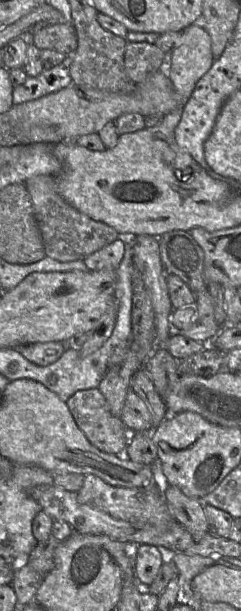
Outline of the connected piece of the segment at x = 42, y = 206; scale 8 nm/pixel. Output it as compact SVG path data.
M39 174L25 181L35 219L42 235L46 256L61 262L84 259L119 238L119 233L108 224L95 220L75 209L58 191L55 175Z

